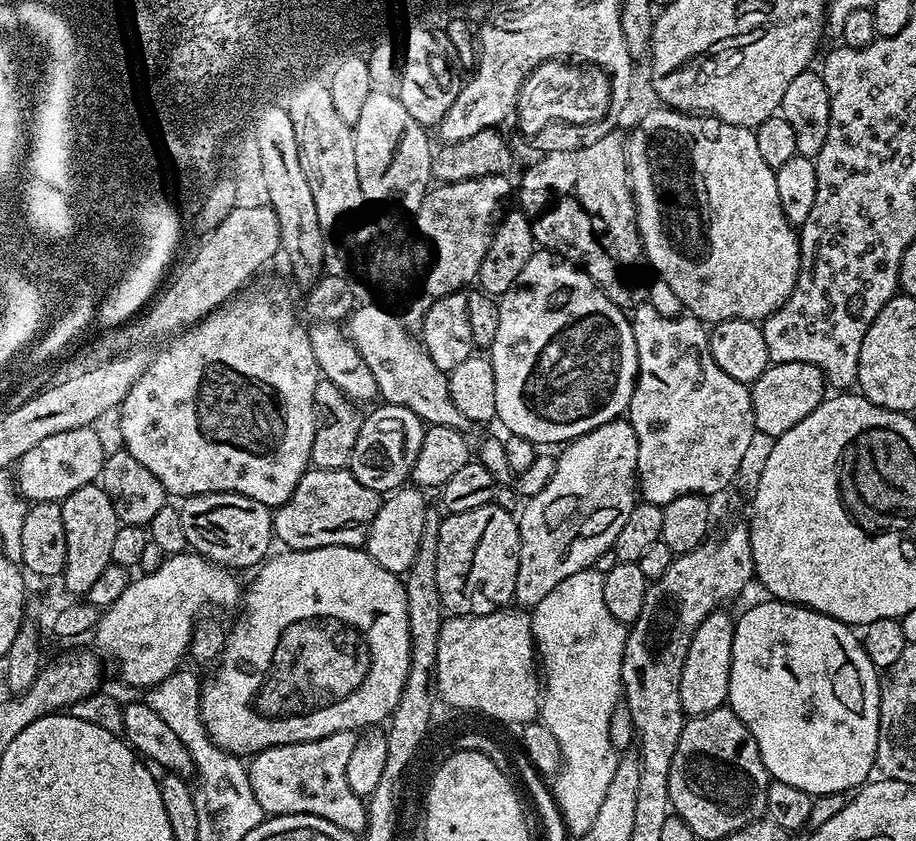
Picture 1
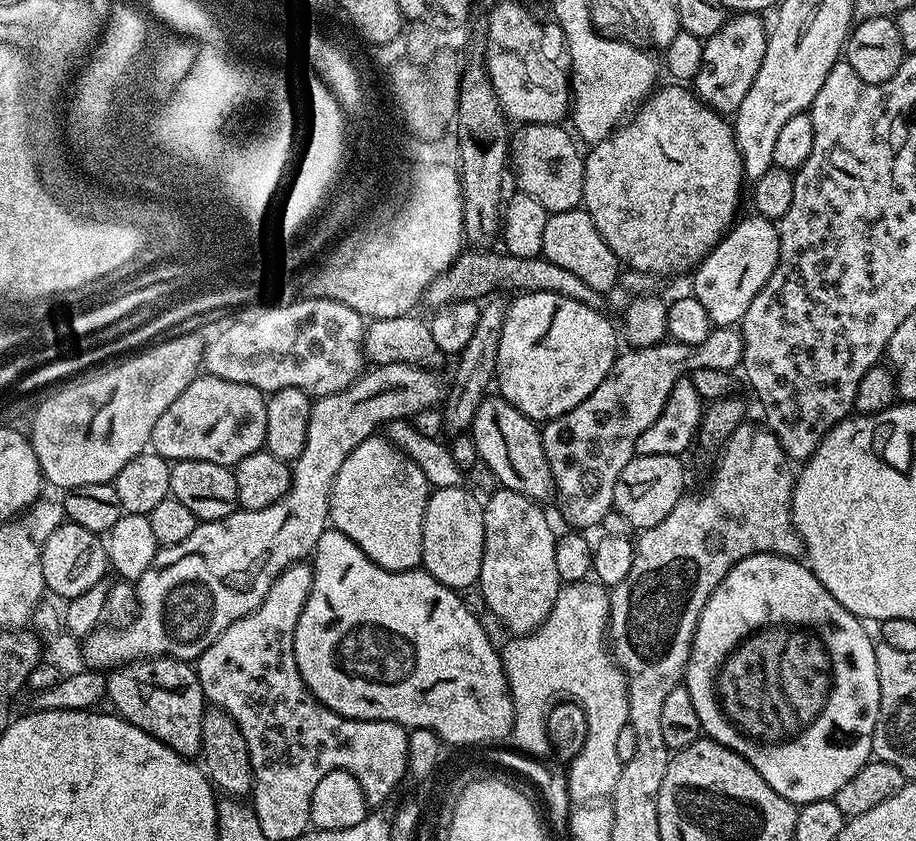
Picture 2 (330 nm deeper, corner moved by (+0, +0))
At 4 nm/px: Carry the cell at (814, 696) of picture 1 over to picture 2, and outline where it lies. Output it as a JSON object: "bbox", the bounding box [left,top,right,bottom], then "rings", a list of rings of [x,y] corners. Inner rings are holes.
{"bbox":[682,552,880,806],"rings":[[[755,552],[742,558],[742,562],[735,564],[726,578],[718,582],[714,594],[710,594],[698,618],[688,666],[684,669],[682,684],[690,690],[690,702],[694,702],[694,710],[698,710],[698,722],[703,735],[746,758],[746,762],[750,762],[750,766],[754,766],[754,770],[766,778],[770,787],[791,804],[803,806],[810,802],[833,799],[836,792],[842,790],[842,785],[850,782],[850,778],[854,778],[854,774],[858,774],[858,770],[862,770],[862,766],[872,756],[872,735],[880,713],[876,644],[863,627],[867,628],[860,617],[850,614],[850,610],[846,610],[846,606],[842,606],[842,602],[838,602],[838,598],[834,598],[834,594],[830,594],[822,582],[818,582],[807,563],[777,556],[774,552]]]}

